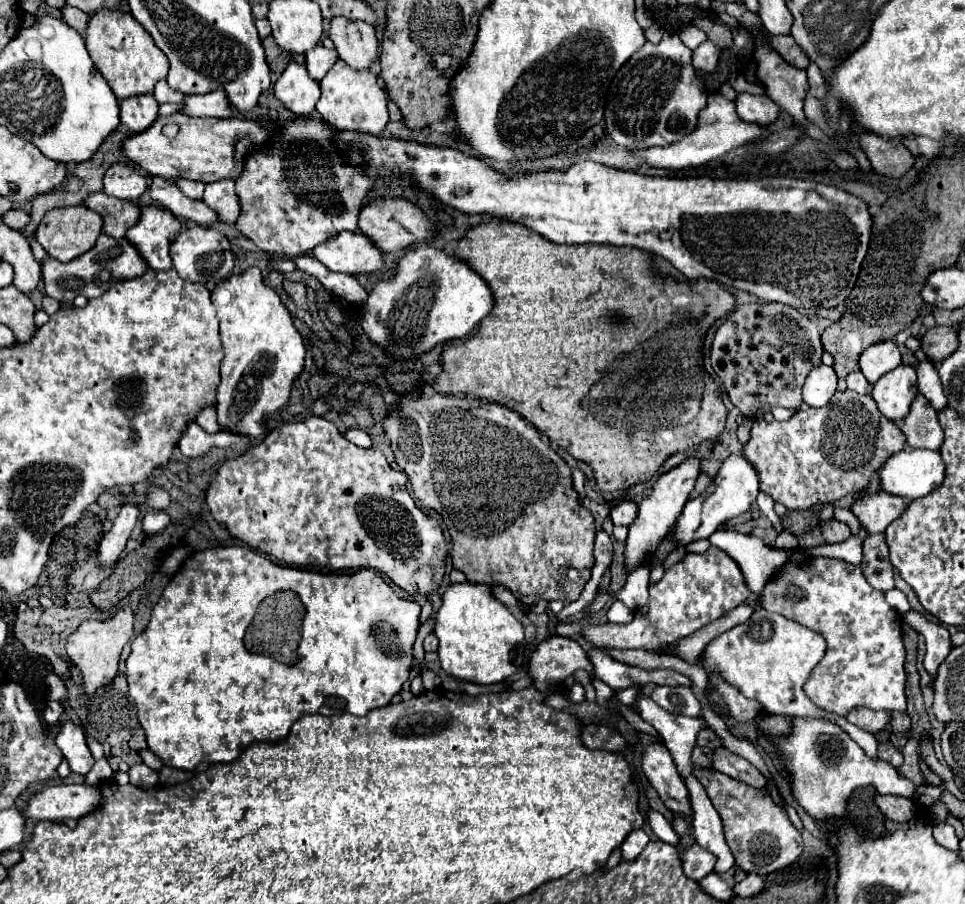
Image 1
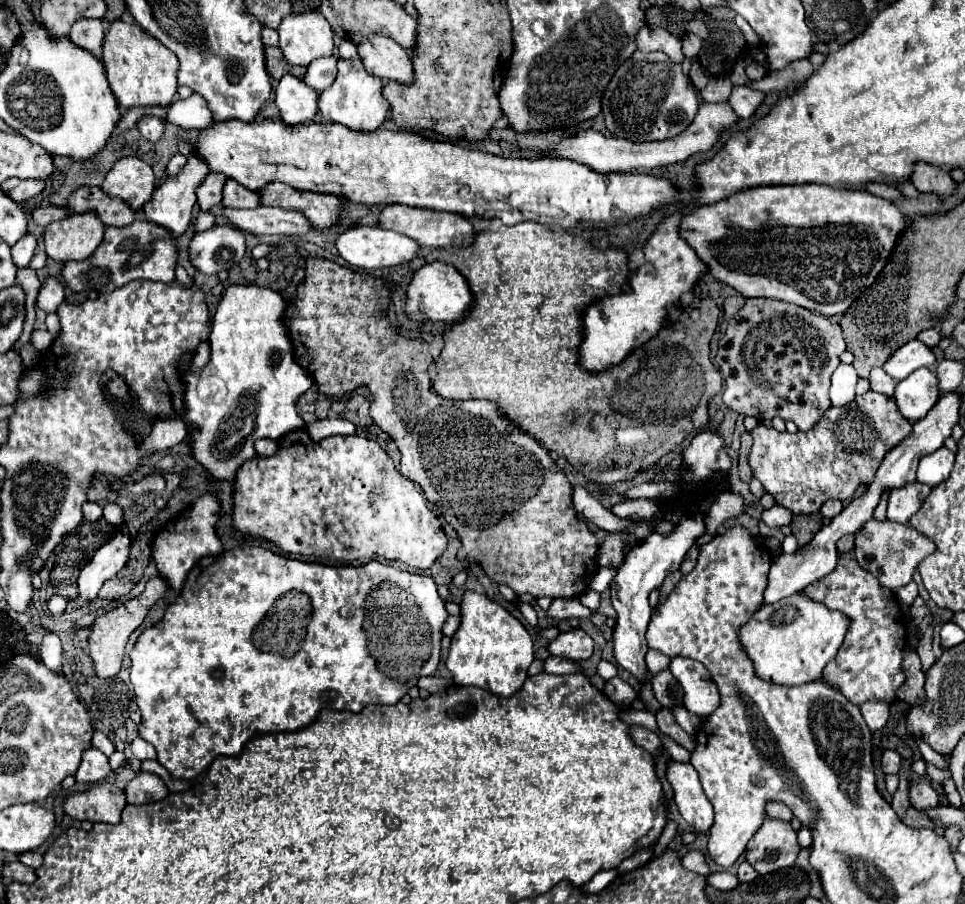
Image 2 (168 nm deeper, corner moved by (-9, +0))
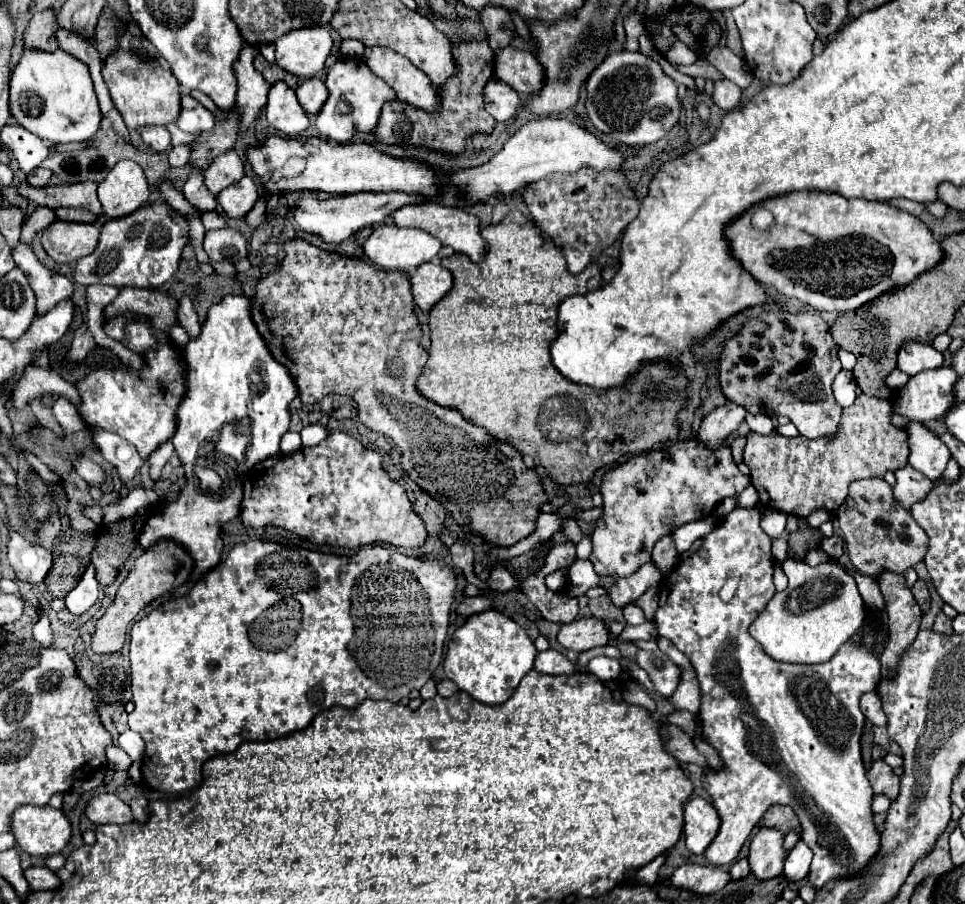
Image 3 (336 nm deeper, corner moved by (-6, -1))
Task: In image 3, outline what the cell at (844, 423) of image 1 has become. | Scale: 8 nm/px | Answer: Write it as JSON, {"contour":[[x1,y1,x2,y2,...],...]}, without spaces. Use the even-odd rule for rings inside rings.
{"contour":[[860,394,850,408,842,410,838,432,834,432,830,438,822,436,818,440,806,440,802,436,786,438,778,432,770,432,766,436,750,432,746,436,748,444,744,448,744,464,750,468,750,480,760,496,760,504,764,508,780,510,784,514,794,514,802,518,818,508,836,512,848,494,848,486,854,480,882,478,886,472,896,472,898,468,906,466,906,454,910,452,906,446,908,434,906,430,892,424,892,414,894,412,892,412,890,400]]}

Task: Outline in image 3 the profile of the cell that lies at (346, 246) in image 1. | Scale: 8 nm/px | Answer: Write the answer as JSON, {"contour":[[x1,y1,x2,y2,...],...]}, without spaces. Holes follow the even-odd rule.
{"contour":[[386,224,386,226,380,226,380,228,372,230,372,234,362,244,364,256,374,266,378,266,382,270,406,270,410,274,420,264,438,260,438,250,440,248,442,248,442,244,434,236,426,234,424,230,418,230,418,228,398,228,398,226,392,226,392,224]]}

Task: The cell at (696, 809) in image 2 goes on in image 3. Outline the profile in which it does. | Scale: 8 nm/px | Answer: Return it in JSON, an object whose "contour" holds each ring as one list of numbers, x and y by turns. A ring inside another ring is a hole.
{"contour":[[692,798,684,806,684,836,690,852,704,852,720,826,718,812,704,798]]}

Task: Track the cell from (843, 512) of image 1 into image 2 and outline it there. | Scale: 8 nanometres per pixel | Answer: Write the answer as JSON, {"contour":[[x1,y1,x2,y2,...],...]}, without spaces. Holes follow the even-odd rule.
{"contour":[[829,500,820,509,823,517,834,518,843,510,843,504,839,500]]}

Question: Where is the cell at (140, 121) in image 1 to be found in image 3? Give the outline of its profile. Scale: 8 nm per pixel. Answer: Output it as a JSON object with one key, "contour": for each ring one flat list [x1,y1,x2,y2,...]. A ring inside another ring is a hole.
{"contour":[[144,126,140,128,140,136,144,144,154,152,164,152,170,146,170,134,164,126]]}

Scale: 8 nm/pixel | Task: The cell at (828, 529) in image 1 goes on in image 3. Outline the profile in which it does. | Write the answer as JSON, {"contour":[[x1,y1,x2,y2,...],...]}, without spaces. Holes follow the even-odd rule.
{"contour":[[838,536,824,538,824,540,820,542,820,546,822,546,822,550,824,550,830,558,840,558,842,552,844,552,844,542,842,542,842,538,838,538]]}

